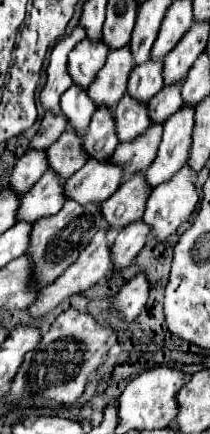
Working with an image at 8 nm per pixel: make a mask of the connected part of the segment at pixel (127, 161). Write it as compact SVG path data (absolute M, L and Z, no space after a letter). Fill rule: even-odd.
M152 122L148 130L140 134L140 138L134 138L132 142L120 142L116 146L114 162L124 168L126 176L142 172L152 164L160 144L160 134L162 134L162 124Z

